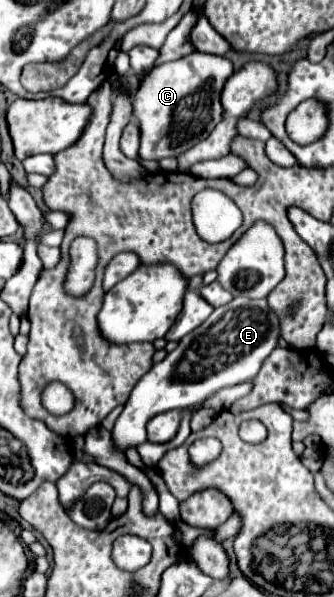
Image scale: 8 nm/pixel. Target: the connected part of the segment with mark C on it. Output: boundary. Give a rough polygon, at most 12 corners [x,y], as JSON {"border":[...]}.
{"border":[[227,57],[155,67],[133,97],[139,159],[177,157],[221,121]]}

